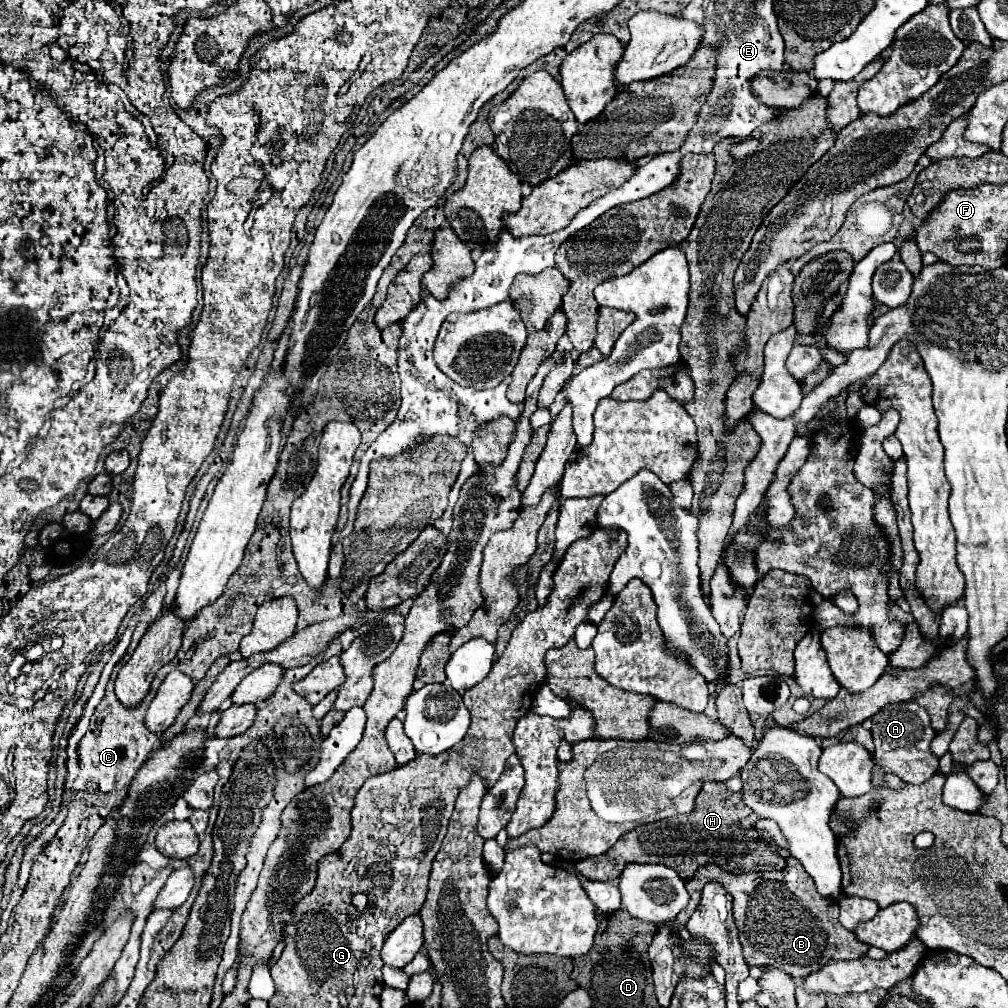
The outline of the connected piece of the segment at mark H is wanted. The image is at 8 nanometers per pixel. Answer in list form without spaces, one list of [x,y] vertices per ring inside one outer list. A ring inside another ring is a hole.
[[[704,782],[700,794],[696,796],[696,806],[692,814],[682,814],[676,818],[666,818],[638,826],[636,830],[624,834],[612,850],[596,858],[584,858],[574,864],[574,868],[590,880],[614,880],[628,862],[654,862],[672,866],[682,880],[690,880],[696,868],[704,864],[720,864],[734,874],[748,870],[780,870],[784,868],[784,858],[776,854],[776,846],[768,844],[758,832],[744,832],[738,828],[742,818],[750,816],[750,810],[744,806],[738,792],[728,792],[720,782]],[[714,842],[718,850],[704,850],[702,846]]]

